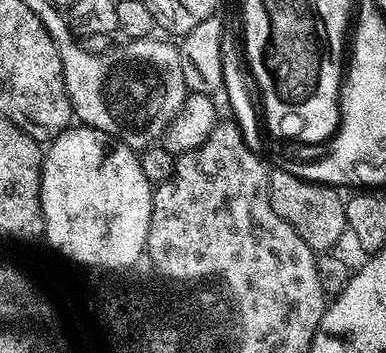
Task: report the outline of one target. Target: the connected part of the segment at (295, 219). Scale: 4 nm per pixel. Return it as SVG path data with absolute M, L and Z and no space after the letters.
M287 169L269 170L268 192L270 193L270 205L302 241L308 239L312 243L310 249L317 253L324 253L329 250L329 243L339 235L340 228L349 229L346 222L346 199L337 188L330 187L326 183L315 183L306 181L302 177L294 177Z

